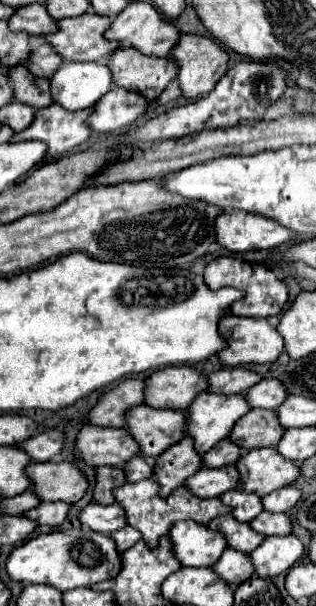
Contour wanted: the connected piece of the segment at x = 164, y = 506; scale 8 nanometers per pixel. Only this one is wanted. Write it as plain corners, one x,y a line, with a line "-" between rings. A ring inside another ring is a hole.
152,478
144,480
144,482
136,482
136,484
126,482
126,486
120,486
114,490
114,496
116,496
118,504
126,510
128,524
142,532
142,538
144,538
144,542
148,542
148,546
158,546
160,536
168,534
168,530
180,520
196,520
200,524
210,524
216,516
228,514
232,510
220,498
202,500
202,498
194,496
188,488
180,488
178,494
170,494
168,498
162,498
158,482

